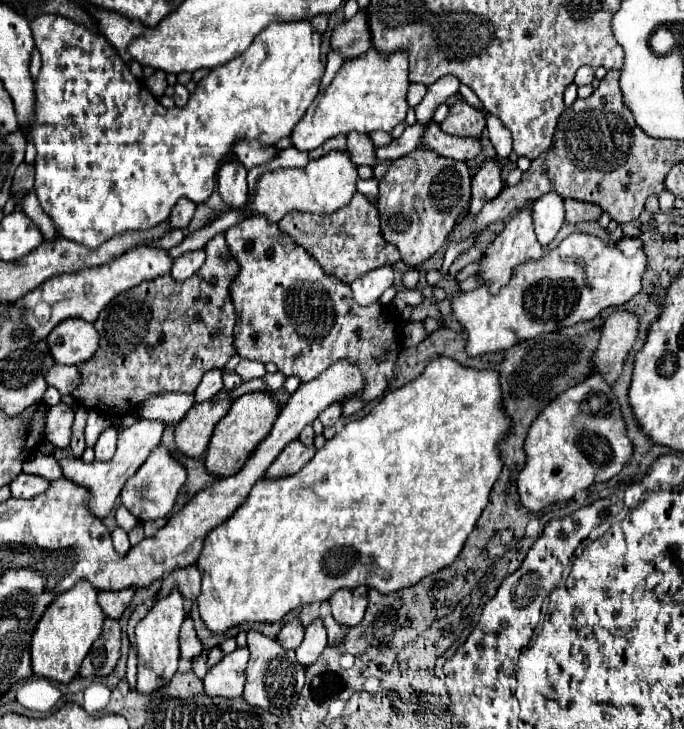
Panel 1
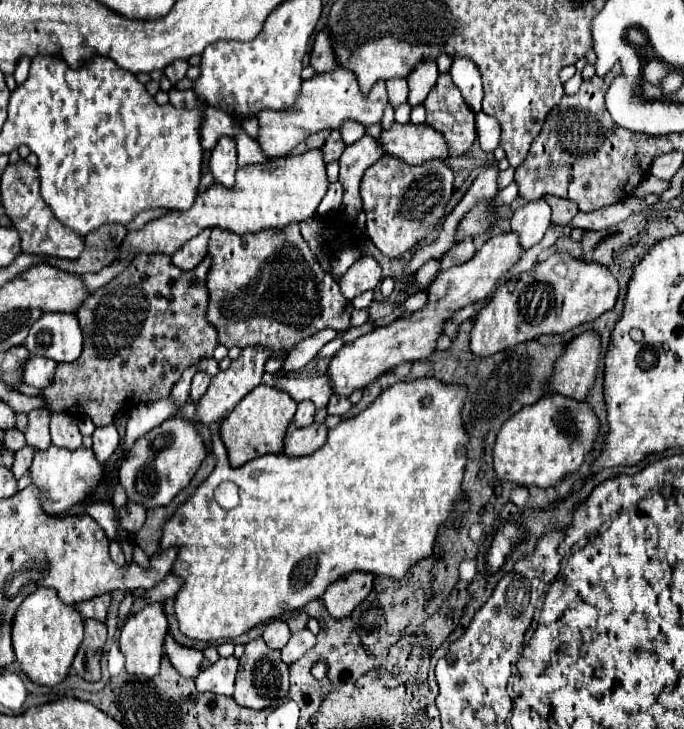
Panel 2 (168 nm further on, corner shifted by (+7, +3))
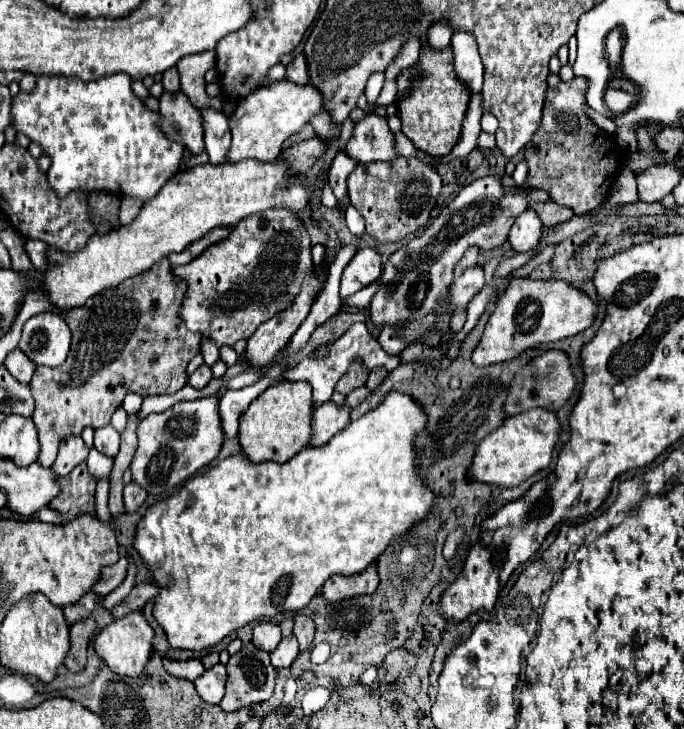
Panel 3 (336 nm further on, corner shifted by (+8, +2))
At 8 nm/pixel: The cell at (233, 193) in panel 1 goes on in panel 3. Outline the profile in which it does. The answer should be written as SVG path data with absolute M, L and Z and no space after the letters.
M202 110L204 114L204 142L212 164L224 164L228 160L228 150L232 134L228 128L228 118L222 112Z

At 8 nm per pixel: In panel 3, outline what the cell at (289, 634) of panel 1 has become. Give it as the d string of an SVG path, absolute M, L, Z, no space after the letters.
M260 622L256 628L254 628L254 636L252 636L252 642L260 648L260 650L266 650L266 652L272 652L282 640L282 632L280 632L280 626L274 624L274 622Z

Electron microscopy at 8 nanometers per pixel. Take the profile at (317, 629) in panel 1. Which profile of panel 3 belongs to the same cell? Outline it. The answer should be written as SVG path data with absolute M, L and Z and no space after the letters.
M288 636L288 638L282 638L282 642L278 644L278 648L274 652L270 652L270 658L272 658L272 666L276 668L288 668L296 656L298 656L298 640L294 636Z

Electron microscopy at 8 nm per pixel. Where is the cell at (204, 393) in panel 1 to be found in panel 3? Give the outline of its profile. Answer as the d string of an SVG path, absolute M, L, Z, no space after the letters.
M202 364L202 366L196 368L194 374L190 374L188 384L194 386L194 388L204 388L204 386L208 386L210 380L212 380L212 370L206 364Z

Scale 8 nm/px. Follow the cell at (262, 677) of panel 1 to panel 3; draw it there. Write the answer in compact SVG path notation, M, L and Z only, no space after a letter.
M246 642L240 648L240 652L230 656L230 660L226 664L226 670L228 670L228 686L226 686L226 694L220 702L220 706L226 712L234 712L234 710L240 710L240 708L260 704L260 702L264 702L272 696L278 670L270 664L270 654L264 652L264 650L258 650L252 642Z

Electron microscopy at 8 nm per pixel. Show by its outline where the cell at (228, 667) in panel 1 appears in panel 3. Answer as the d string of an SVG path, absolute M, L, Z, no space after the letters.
M216 664L210 670L206 670L200 678L194 680L196 692L200 694L202 700L206 700L210 704L218 704L224 696L224 690L226 690L226 678L228 678L226 666Z

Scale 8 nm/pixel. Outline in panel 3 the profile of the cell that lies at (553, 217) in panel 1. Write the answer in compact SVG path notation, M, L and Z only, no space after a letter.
M528 208L516 218L514 226L510 228L508 242L516 252L528 252L538 244L540 234L542 234L542 220L532 208Z

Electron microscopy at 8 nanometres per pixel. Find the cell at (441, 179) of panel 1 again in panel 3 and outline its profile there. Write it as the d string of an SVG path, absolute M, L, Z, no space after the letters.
M418 158L358 164L348 178L350 204L364 216L366 234L380 244L406 242L412 234L426 228L430 212L436 208L440 188L442 178L436 168Z

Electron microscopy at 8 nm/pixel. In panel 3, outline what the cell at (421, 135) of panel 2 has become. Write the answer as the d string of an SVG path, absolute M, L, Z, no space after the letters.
M368 114L362 122L354 126L354 136L344 148L344 152L360 162L380 162L398 158L396 140L388 128L386 116Z

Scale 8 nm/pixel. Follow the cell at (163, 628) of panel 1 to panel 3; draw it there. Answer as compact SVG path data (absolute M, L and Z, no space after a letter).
M130 612L128 616L108 624L96 636L94 648L102 656L102 660L110 666L112 672L116 672L120 676L140 676L144 672L150 656L152 656L152 638L154 638L154 630L148 624L148 620L144 618L144 614L142 612Z

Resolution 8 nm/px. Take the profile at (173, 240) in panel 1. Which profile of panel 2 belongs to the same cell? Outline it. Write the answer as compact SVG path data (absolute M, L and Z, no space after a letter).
M103 225L101 229L95 229L85 237L85 253L81 253L79 259L69 261L69 259L57 259L57 257L45 257L49 265L55 265L57 269L61 267L67 273L75 275L85 275L85 273L97 273L103 267L107 267L115 255L119 243L125 239L127 231L123 225Z

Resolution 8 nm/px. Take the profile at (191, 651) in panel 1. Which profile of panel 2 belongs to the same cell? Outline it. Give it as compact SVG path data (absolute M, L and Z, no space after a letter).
M167 635L165 639L165 655L169 659L169 663L185 677L189 679L195 679L201 671L201 661L203 661L203 653L201 651L195 651L195 649L189 649L189 647L181 647L179 643L175 643L171 639L171 635Z

